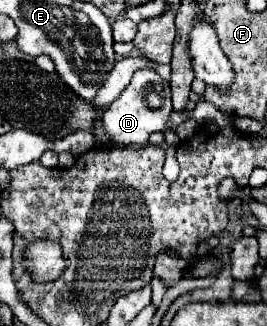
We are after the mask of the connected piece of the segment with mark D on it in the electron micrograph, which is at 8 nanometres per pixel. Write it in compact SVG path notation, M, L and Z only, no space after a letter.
M137 70L131 84L123 90L123 94L103 112L103 130L107 134L109 144L123 146L123 148L141 148L149 144L149 136L153 132L169 132L173 130L179 140L189 140L195 136L199 124L197 122L185 122L181 126L169 126L169 114L173 112L171 104L171 90L169 82L163 80L155 70Z

